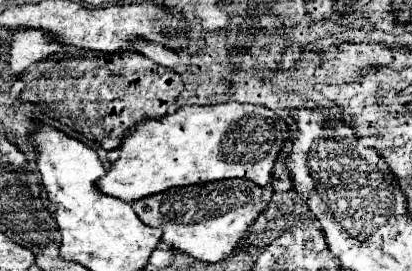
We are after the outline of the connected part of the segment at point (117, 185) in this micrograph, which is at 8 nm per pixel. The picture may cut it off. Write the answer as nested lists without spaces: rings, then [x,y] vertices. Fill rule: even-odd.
[[[223,103],[213,107],[185,105],[159,119],[135,123],[135,129],[123,137],[121,155],[109,171],[95,183],[105,195],[133,203],[149,195],[181,187],[223,179],[251,179],[265,187],[279,149],[287,139],[287,125],[281,119],[271,121],[271,111],[251,103]],[[243,159],[243,163],[231,162]]]

